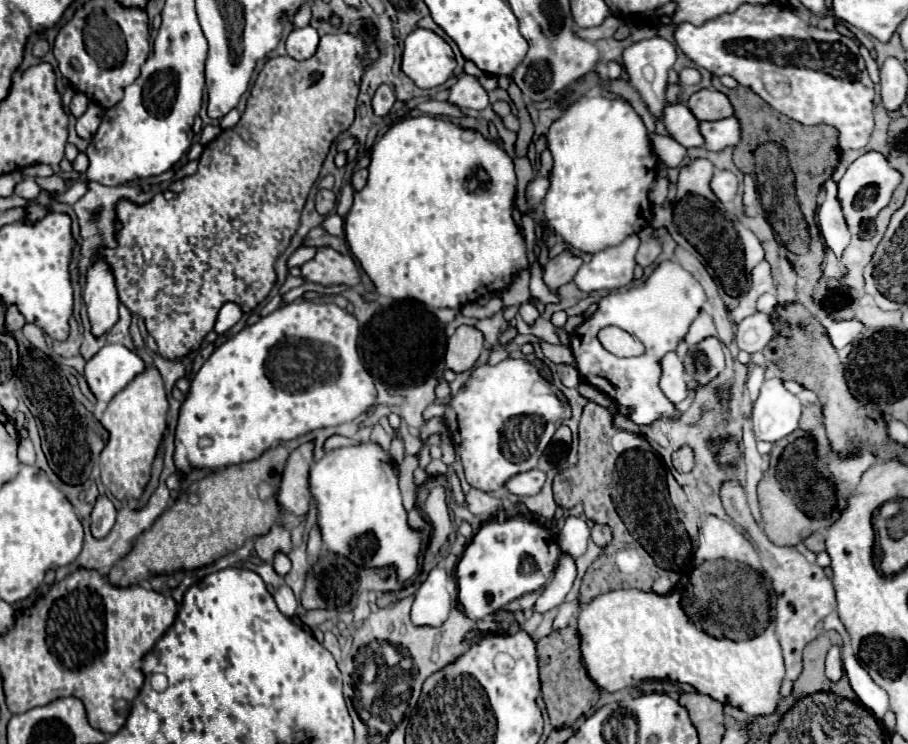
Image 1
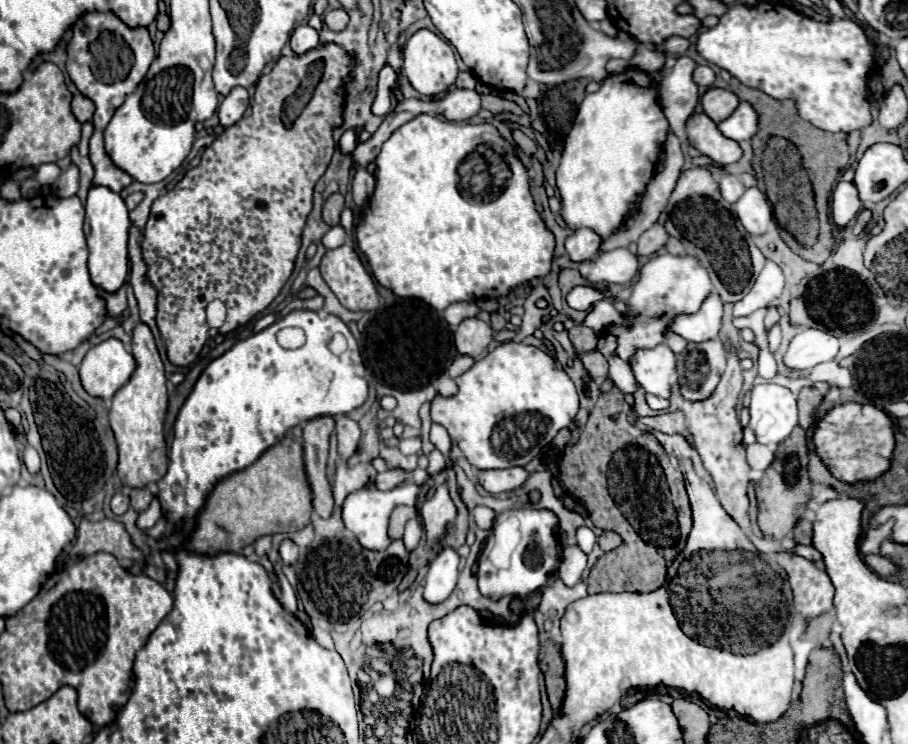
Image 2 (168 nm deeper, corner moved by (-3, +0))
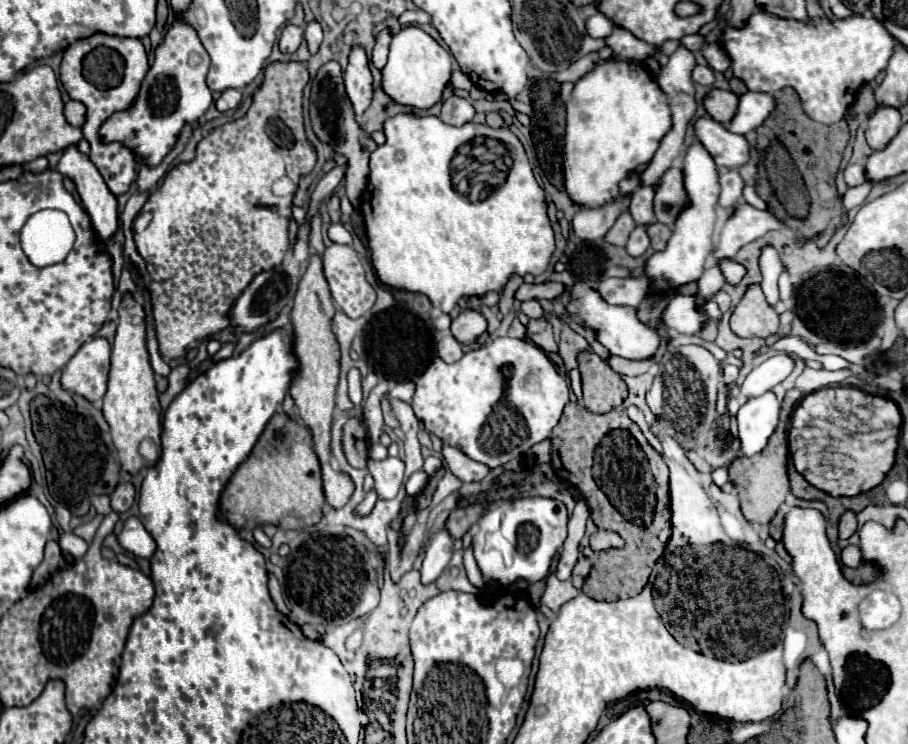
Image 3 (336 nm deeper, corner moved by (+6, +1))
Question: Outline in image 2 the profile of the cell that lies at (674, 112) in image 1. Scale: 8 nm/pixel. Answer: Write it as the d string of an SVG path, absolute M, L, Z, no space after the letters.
M704 112L694 114L688 124L686 124L686 134L690 144L700 150L702 154L710 156L712 160L720 164L732 164L736 162L736 152L738 160L742 158L742 148L736 140L730 140L718 132L716 122L712 122Z

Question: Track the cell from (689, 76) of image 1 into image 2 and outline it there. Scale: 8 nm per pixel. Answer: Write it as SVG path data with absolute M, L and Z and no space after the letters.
M698 66L694 70L694 82L698 86L708 86L710 88L714 84L714 78L716 78L716 74L714 74L714 70L710 66Z

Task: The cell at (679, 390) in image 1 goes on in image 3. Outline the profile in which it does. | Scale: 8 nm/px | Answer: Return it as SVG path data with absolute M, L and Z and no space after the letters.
M575 283L571 287L567 313L571 315L573 321L583 323L587 329L593 329L595 331L595 339L603 347L607 347L611 351L611 355L625 357L625 359L631 359L631 361L647 361L659 349L661 339L659 339L657 331L653 331L647 325L643 325L637 319L633 307L613 307L613 305L605 303L589 283Z

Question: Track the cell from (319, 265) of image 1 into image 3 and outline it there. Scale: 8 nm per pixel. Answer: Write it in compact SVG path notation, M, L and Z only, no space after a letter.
M333 243L323 253L323 273L331 289L333 301L351 319L365 315L373 301L375 291L365 279L363 263L349 245Z

